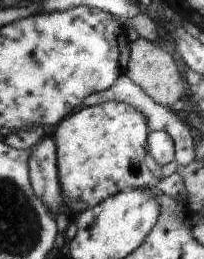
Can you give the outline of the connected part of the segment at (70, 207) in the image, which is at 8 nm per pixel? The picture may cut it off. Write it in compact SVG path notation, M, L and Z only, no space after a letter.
M117 101L82 106L78 112L71 113L57 125L52 134L57 149L57 174L63 207L71 218L94 208L118 192L137 189L152 191L156 188L176 201L177 205L188 208L188 192L180 173L158 179L146 167L144 157L146 137L150 137L148 128L142 112Z

